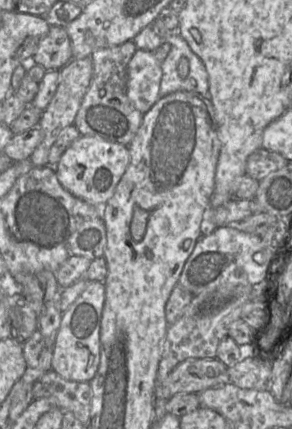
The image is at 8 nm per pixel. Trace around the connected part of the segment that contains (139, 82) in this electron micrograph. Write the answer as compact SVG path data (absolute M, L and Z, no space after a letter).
M137 48L128 64L127 96L142 114L160 98L161 62L152 51Z

